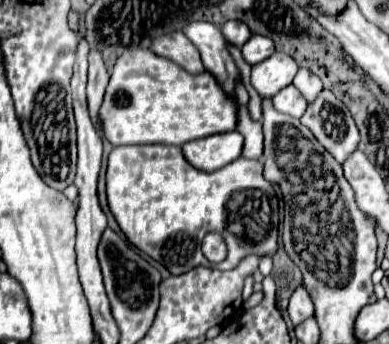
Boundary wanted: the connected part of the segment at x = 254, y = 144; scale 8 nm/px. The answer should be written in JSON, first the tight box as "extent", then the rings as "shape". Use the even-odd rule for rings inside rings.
{"extent":[237,103,263,159],"shape":[[[237,103],[237,109],[239,109],[239,113],[237,113],[237,131],[245,139],[241,157],[261,159],[261,155],[263,155],[263,131],[261,131],[261,123],[257,123],[257,121],[253,121],[249,117],[247,107],[243,107],[243,105]]]}

